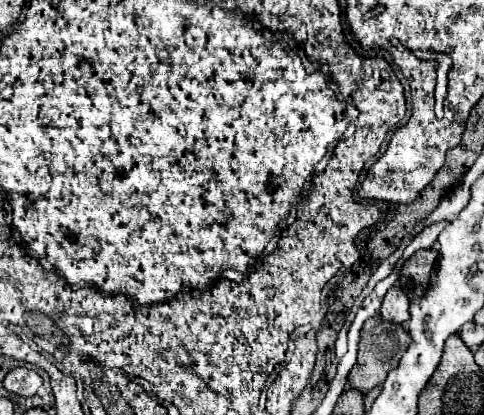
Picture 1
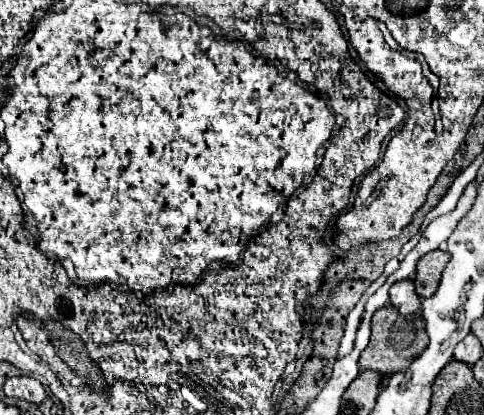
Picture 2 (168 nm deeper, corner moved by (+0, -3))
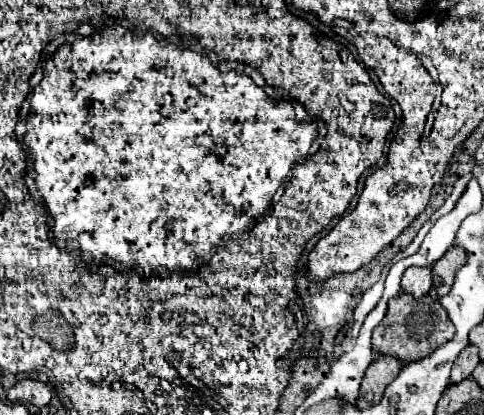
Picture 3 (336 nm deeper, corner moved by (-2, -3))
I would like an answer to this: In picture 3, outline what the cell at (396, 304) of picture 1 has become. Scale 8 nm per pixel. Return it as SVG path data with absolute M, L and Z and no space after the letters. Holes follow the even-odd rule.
M409 267L403 273L403 291L407 291L409 295L415 295L417 299L429 293L431 283L433 283L431 267Z

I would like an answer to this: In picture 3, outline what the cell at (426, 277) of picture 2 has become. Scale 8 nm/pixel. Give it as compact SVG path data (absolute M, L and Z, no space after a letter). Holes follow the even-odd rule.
M451 247L435 265L433 265L433 287L437 289L437 295L443 297L451 291L451 285L455 281L455 273L459 267L463 267L467 261L467 253L463 247Z

